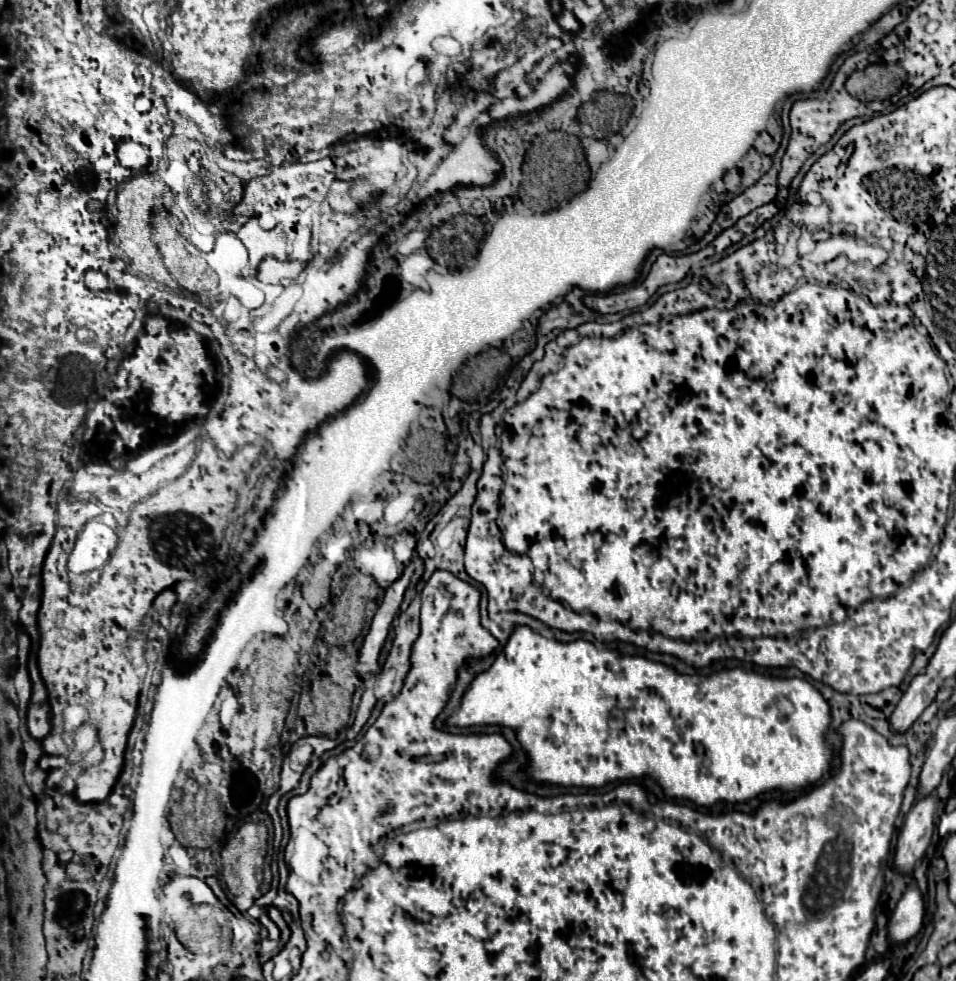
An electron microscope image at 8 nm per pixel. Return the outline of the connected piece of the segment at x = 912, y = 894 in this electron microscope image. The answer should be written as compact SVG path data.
M912 881L906 885L904 895L900 897L896 909L892 911L892 917L888 923L890 941L904 943L912 939L920 931L922 919L924 919L924 899L916 881Z

